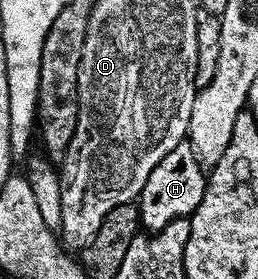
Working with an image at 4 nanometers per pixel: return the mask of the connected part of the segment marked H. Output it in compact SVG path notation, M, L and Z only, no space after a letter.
M183 141L178 147L171 149L171 153L167 153L167 157L163 157L163 161L159 161L159 165L155 165L155 169L151 169L151 177L147 177L147 181L141 190L139 206L142 228L149 233L161 231L171 221L192 216L193 210L199 205L199 201L203 201L206 182L206 168L202 167L200 159L193 152L193 148L189 146L188 142Z

